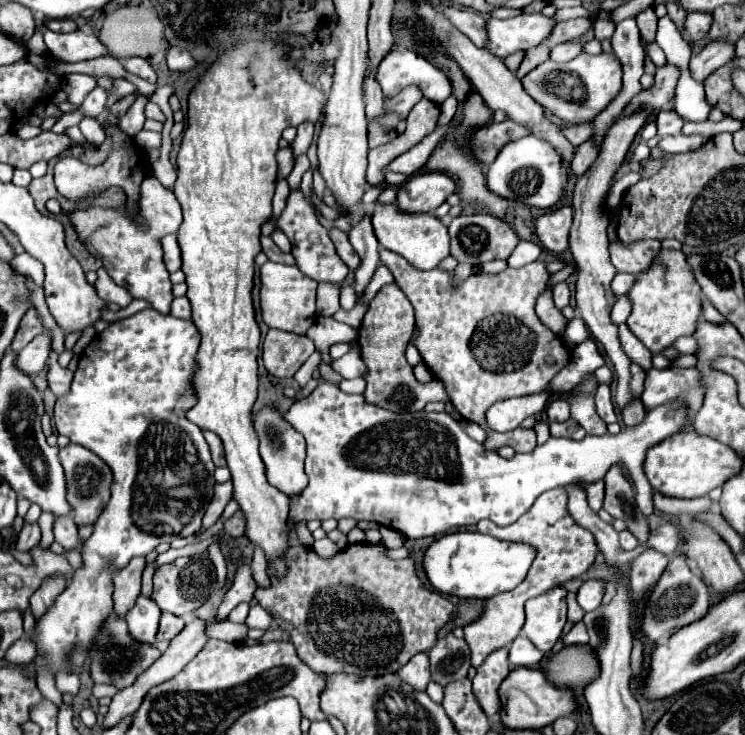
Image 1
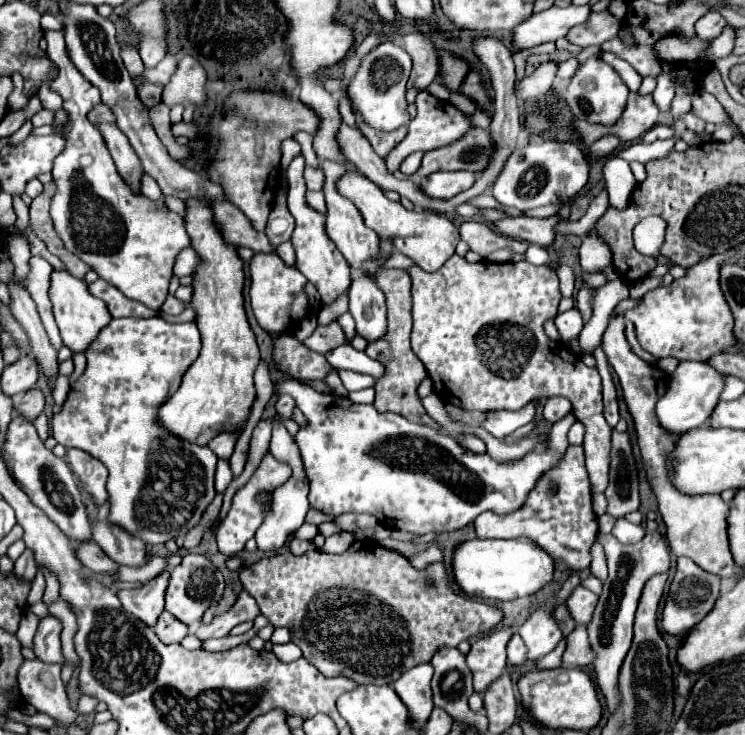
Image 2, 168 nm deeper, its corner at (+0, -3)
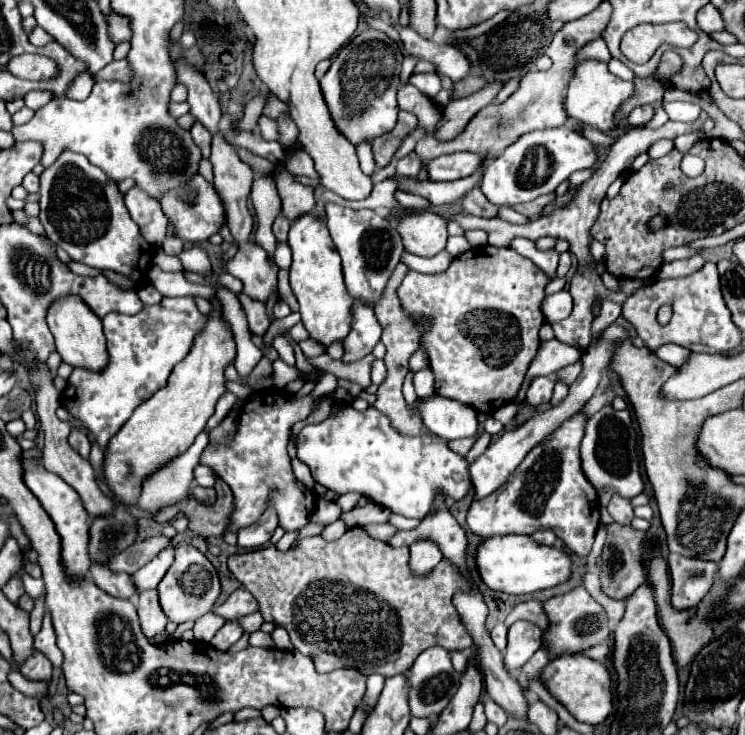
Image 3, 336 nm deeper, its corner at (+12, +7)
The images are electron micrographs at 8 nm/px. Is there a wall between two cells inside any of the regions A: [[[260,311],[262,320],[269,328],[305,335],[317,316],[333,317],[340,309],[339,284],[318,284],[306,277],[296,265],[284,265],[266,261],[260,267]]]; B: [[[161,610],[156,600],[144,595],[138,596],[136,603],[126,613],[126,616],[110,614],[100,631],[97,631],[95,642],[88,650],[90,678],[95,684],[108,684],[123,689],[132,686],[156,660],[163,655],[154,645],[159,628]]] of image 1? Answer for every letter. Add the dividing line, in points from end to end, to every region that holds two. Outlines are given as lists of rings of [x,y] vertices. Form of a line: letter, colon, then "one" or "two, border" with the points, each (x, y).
A: two, border (318, 284), (314, 303), (317, 315)
B: two, border (124, 617), (128, 631), (136, 639), (153, 644)

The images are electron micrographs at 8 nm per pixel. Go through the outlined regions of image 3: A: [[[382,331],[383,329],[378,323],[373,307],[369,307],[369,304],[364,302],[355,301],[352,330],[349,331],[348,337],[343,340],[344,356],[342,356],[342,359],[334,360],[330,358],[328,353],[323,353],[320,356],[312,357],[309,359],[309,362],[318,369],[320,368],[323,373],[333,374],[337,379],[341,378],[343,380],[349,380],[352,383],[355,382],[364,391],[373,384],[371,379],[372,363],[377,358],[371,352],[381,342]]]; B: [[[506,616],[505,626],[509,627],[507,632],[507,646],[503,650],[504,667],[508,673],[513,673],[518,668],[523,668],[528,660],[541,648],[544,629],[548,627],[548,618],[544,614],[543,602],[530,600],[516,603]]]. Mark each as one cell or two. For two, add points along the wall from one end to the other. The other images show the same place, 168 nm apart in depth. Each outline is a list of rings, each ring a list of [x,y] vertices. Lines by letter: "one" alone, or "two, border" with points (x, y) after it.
A: two, border (370, 353), (353, 362), (341, 360)
B: two, border (508, 626), (517, 620), (527, 620), (535, 623), (543, 630)

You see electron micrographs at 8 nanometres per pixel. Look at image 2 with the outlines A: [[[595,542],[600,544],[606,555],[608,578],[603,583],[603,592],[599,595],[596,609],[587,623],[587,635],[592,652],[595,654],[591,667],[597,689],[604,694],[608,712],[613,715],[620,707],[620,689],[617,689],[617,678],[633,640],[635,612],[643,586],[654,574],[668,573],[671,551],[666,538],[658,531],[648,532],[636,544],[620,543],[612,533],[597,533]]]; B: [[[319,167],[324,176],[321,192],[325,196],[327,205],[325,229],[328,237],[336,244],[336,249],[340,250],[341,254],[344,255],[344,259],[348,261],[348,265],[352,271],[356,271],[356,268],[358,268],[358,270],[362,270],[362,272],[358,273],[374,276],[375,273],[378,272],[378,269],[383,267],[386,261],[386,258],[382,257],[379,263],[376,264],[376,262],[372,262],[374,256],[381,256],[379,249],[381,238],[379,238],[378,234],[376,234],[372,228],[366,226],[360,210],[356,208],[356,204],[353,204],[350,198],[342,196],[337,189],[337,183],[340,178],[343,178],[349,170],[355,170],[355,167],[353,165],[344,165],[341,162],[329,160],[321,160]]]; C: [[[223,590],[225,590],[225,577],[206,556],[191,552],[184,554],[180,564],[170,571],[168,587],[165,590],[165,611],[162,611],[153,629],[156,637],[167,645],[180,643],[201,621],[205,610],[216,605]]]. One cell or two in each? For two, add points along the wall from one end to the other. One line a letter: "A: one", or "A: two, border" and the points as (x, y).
A: one
B: one
C: two, border (165, 611), (167, 610), (191, 628)

